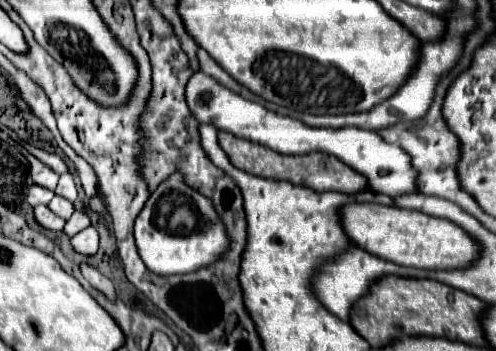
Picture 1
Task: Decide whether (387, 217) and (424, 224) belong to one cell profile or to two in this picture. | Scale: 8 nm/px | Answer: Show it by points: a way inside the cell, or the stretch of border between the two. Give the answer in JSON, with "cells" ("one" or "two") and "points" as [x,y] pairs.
{"cells":"one","points":[[424,220]]}

